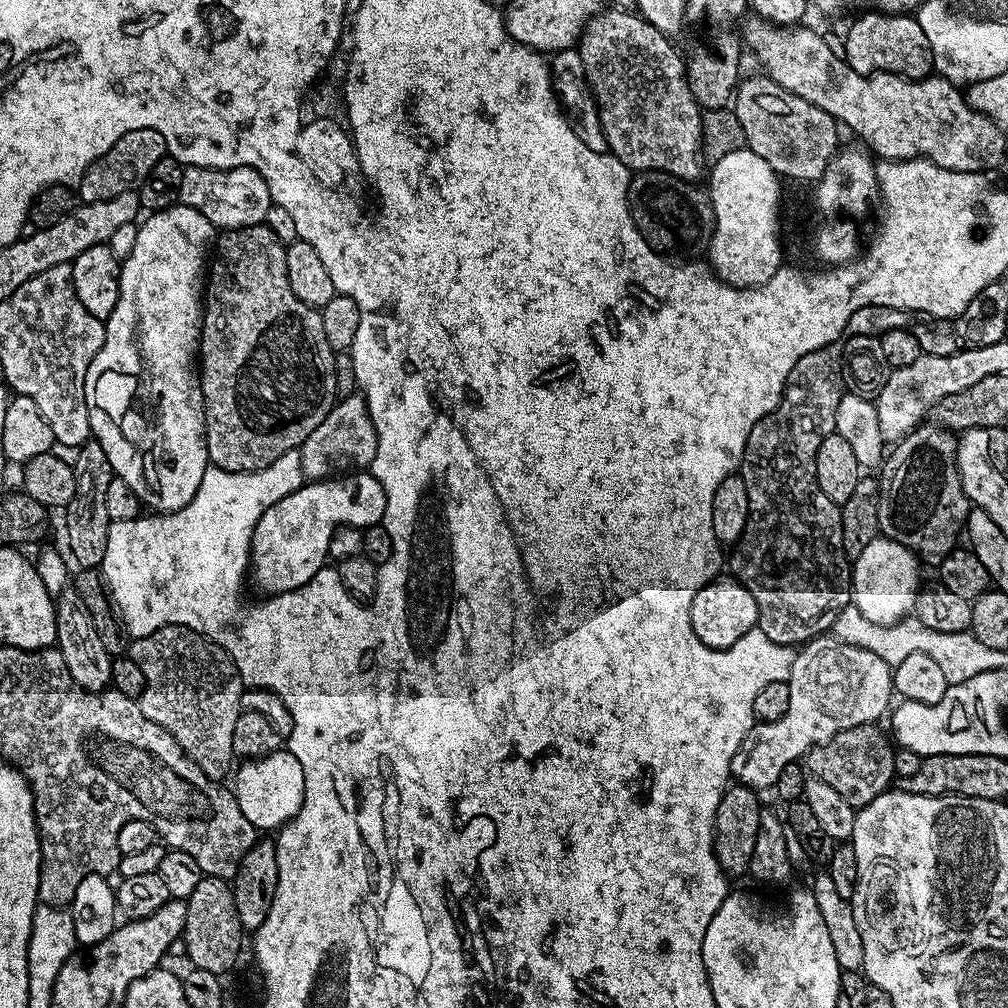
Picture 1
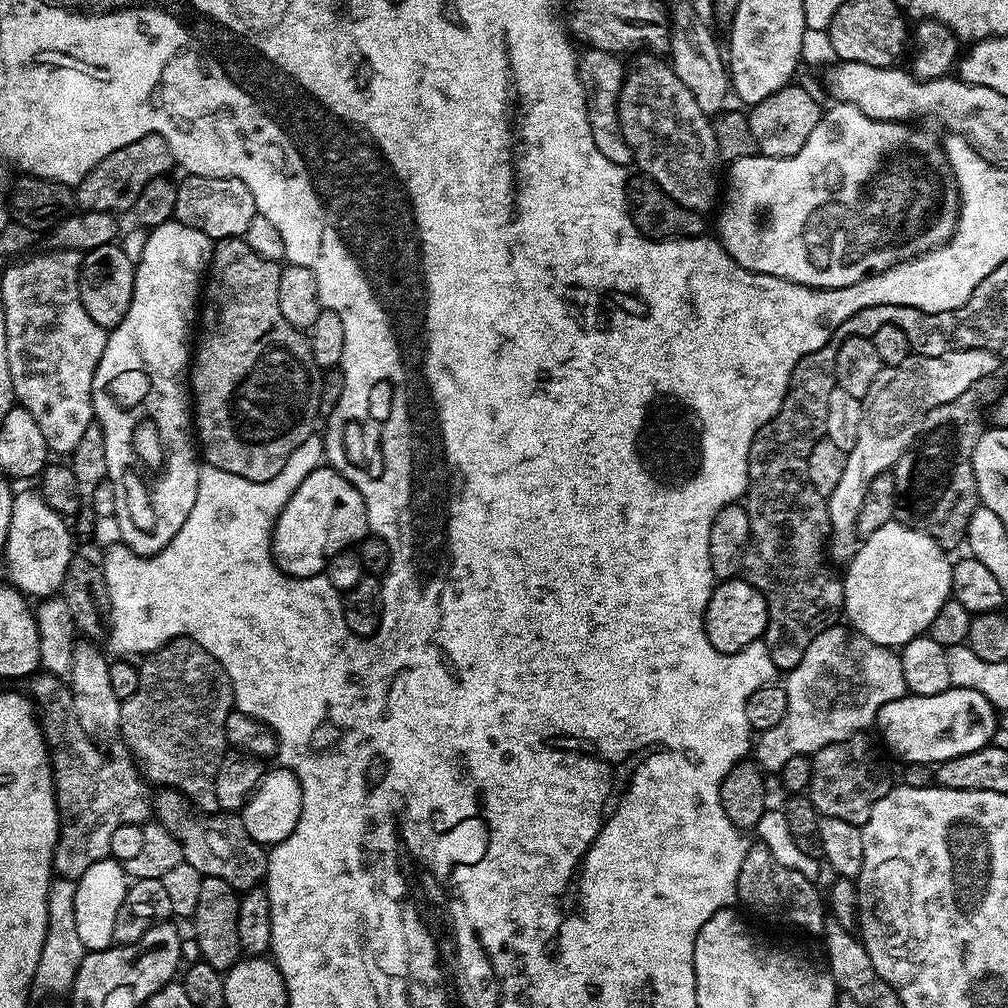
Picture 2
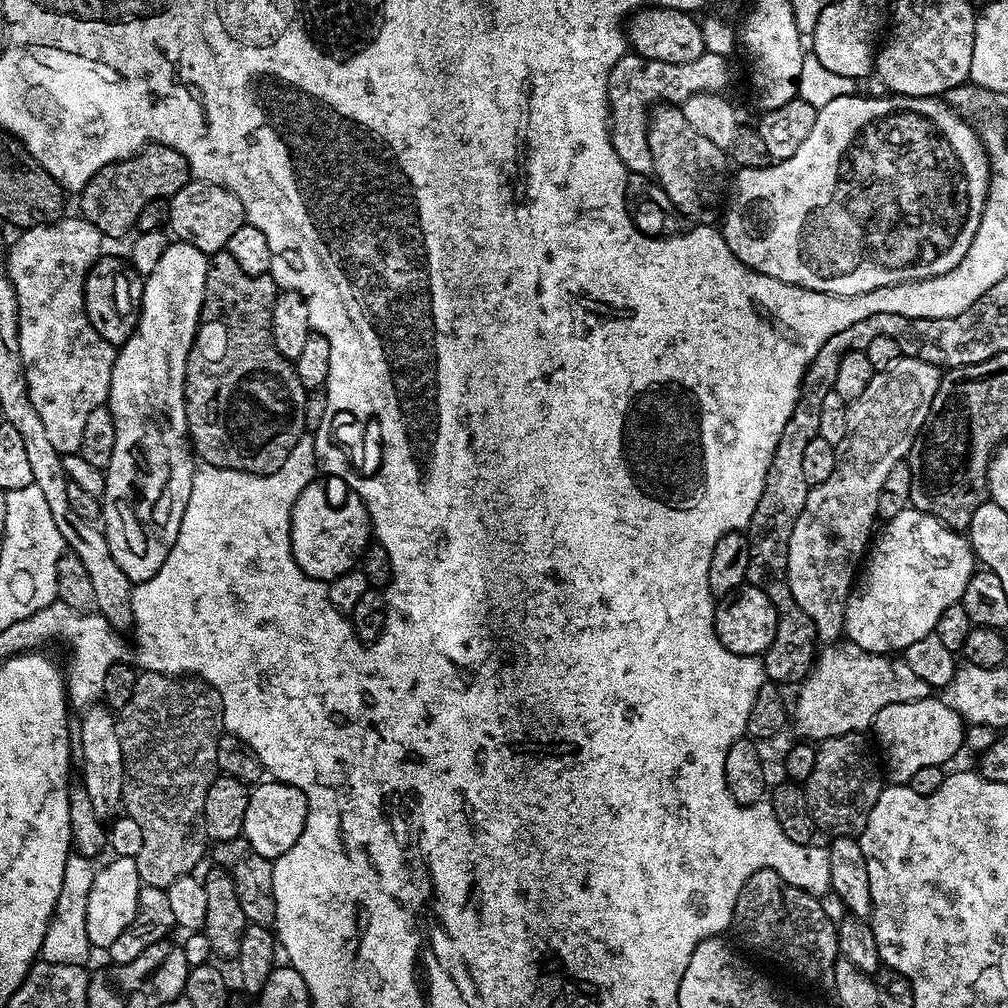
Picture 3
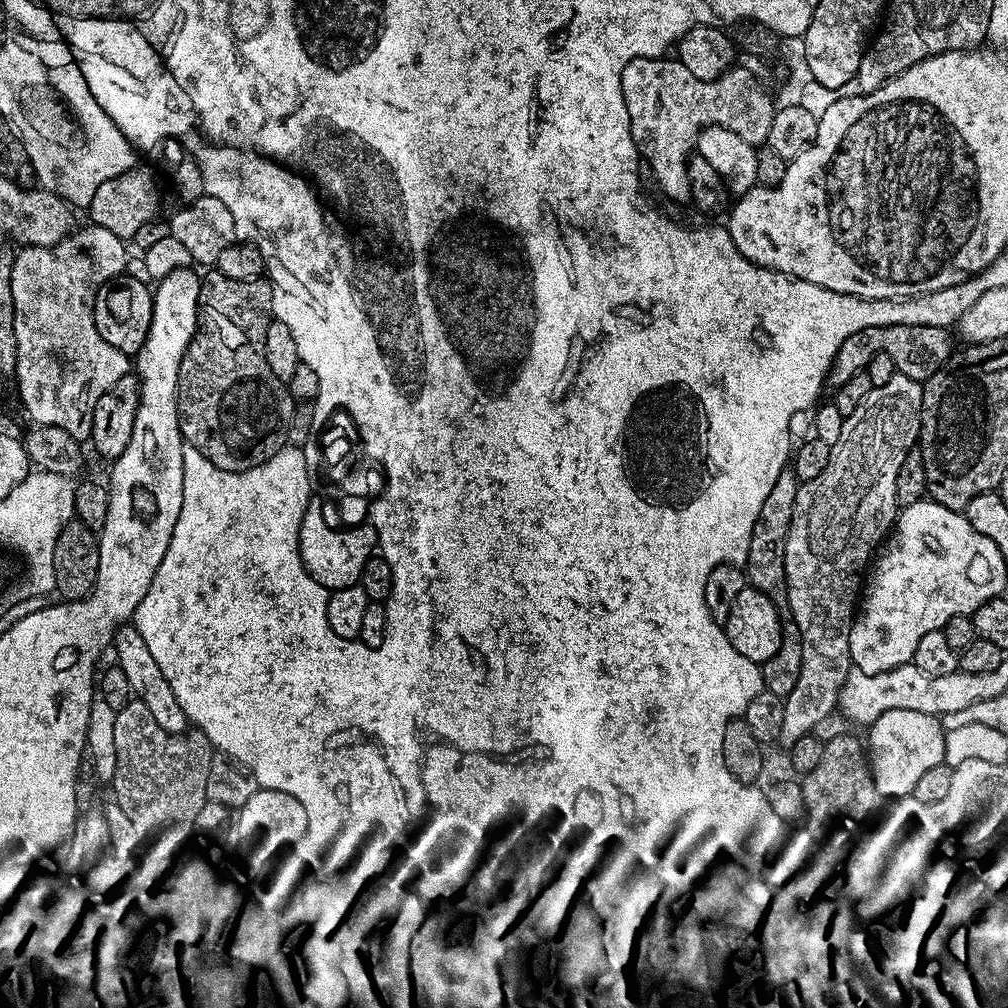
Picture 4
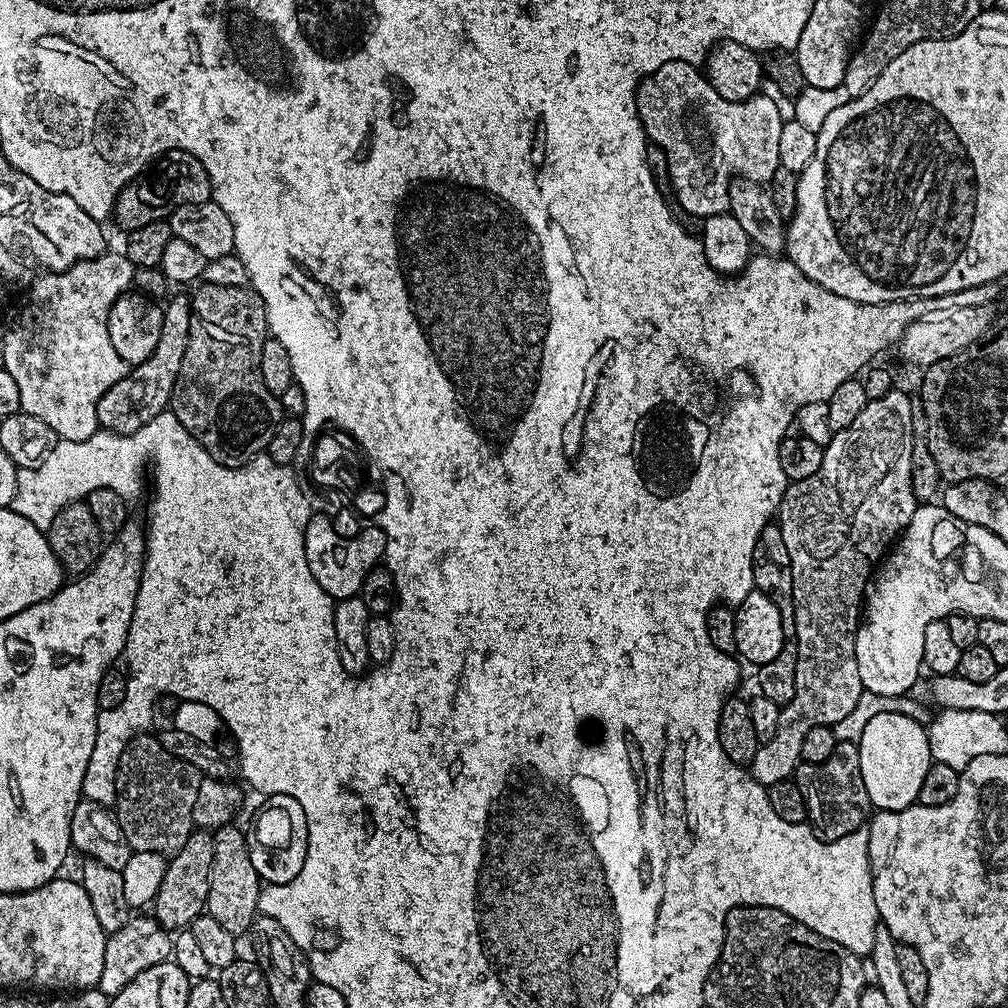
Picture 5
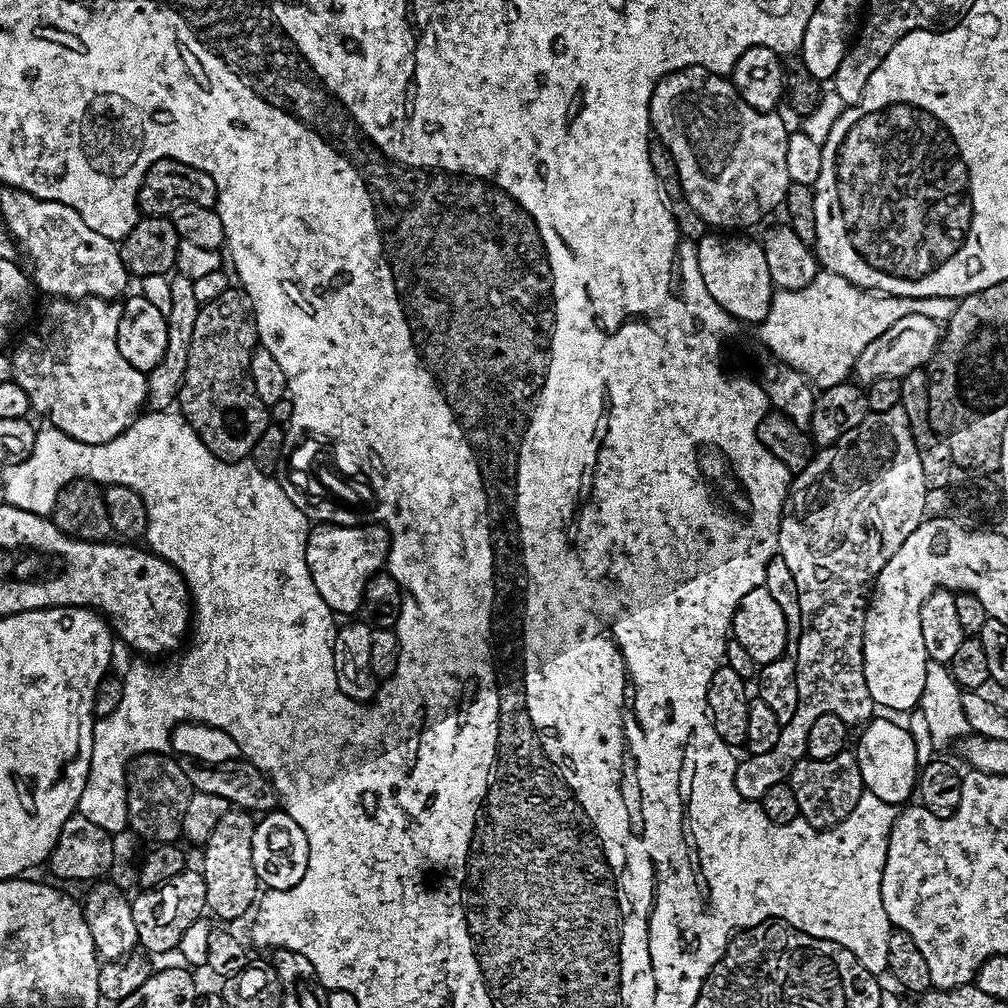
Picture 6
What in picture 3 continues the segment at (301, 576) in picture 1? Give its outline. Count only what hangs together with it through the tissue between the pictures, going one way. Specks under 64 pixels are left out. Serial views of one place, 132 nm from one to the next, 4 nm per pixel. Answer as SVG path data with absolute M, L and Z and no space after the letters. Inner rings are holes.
M313 482L302 490L293 504L289 532L292 557L302 571L315 580L329 582L355 569L372 535L372 519L364 501L356 494L348 494L341 504L331 504L327 490L320 482Z

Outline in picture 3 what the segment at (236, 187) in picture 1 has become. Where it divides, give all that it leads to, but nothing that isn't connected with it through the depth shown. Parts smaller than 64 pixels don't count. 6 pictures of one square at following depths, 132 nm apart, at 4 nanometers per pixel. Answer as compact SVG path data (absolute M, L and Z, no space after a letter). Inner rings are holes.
M189 179L188 184L168 200L167 227L171 235L206 254L225 251L234 230L245 222L244 207L236 195L217 184L207 184L205 180Z

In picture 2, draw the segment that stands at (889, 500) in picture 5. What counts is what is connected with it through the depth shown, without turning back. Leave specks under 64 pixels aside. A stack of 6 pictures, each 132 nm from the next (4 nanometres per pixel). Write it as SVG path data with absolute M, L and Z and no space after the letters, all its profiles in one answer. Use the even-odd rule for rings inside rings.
M971 348L941 356L909 354L906 362L898 366L881 367L878 378L874 378L874 386L870 386L862 398L862 422L858 426L858 438L847 453L846 470L838 486L834 486L834 490L826 496L830 529L826 552L831 559L833 556L836 560L847 562L856 553L858 510L862 510L866 486L870 486L878 474L895 469L901 454L916 443L924 415L946 402L954 402L954 398L966 394L966 390L973 388L980 380L993 375L997 371L996 363L998 357L995 352Z

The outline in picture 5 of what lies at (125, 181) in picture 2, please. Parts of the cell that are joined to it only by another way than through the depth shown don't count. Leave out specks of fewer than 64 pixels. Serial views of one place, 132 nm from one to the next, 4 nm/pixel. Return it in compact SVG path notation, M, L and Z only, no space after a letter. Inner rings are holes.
M173 150L165 152L163 156L152 161L140 175L126 185L120 191L116 199L114 209L114 220L124 227L124 230L131 230L138 226L146 226L146 222L154 222L171 216L176 208L184 204L207 204L212 200L212 183L198 158L194 158L189 152Z

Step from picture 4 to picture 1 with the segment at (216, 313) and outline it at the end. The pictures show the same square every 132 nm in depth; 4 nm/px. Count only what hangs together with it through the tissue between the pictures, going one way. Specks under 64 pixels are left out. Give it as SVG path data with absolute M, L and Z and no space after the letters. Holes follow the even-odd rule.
M267 223L255 224L249 228L233 228L224 230L215 237L214 252L216 248L216 257L211 257L210 268L212 264L212 273L206 276L206 291L202 296L202 323L200 326L200 346L198 349L198 371L200 374L200 389L204 395L204 441L208 444L208 459L211 467L221 468L222 470L230 470L231 472L261 472L263 468L270 466L272 462L277 461L287 451L299 449L301 444L306 442L310 434L322 425L323 419L330 414L333 405L336 404L338 397L336 394L336 383L334 382L334 362L336 361L336 353L332 351L330 342L326 342L326 330L322 330L322 318L320 317L320 309L312 308L306 302L302 302L302 298L298 298L298 294L294 294L294 290L290 290L290 278L286 274L286 254L284 253L286 245L278 239L274 234L274 230L268 228Z

